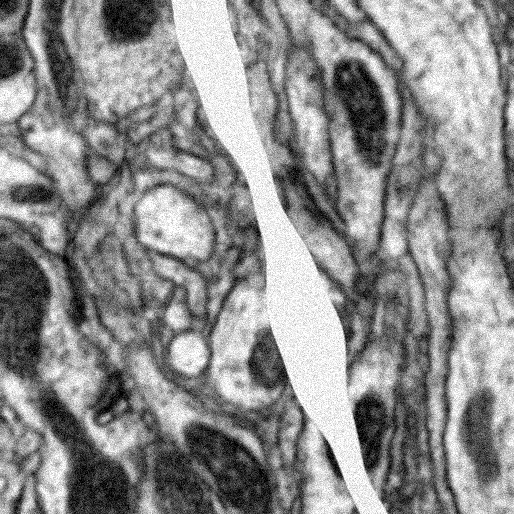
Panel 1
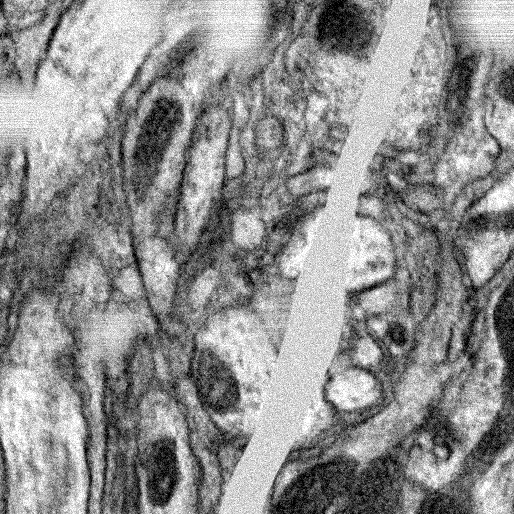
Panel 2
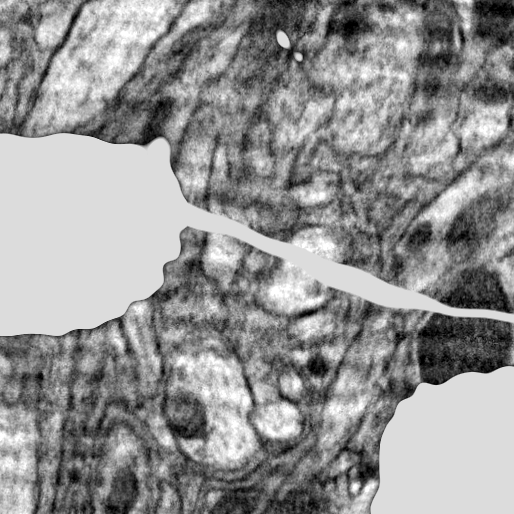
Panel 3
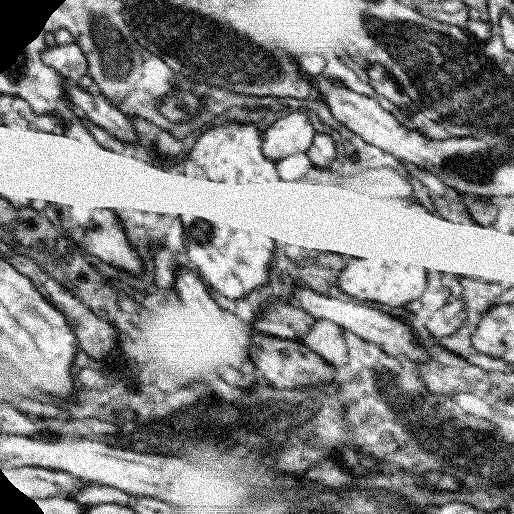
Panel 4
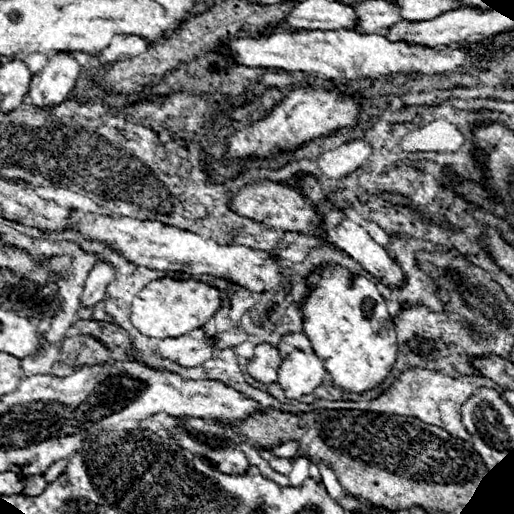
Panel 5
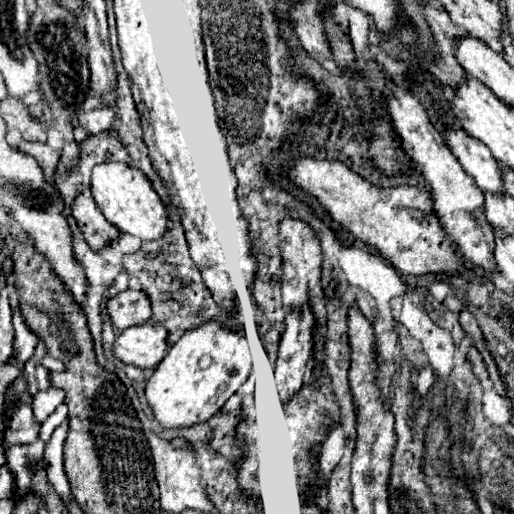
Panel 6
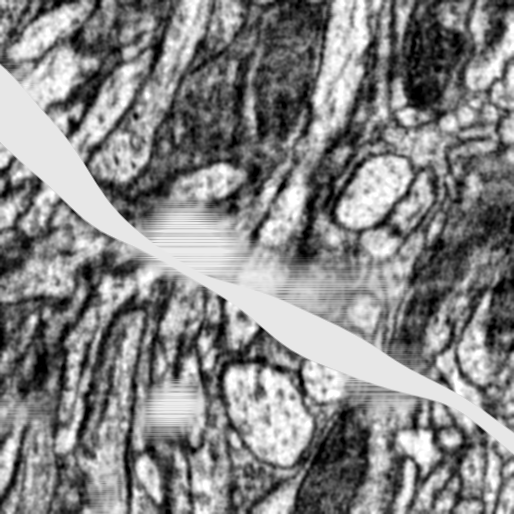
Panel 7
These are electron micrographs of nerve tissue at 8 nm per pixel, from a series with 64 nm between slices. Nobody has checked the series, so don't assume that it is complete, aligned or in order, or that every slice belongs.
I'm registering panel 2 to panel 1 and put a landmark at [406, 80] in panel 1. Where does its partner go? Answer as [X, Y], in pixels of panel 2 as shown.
[118, 121]

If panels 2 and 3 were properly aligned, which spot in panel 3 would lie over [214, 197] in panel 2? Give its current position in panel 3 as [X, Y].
[197, 199]

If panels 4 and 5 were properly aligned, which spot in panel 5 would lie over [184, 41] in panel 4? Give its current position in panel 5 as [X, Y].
[424, 449]

